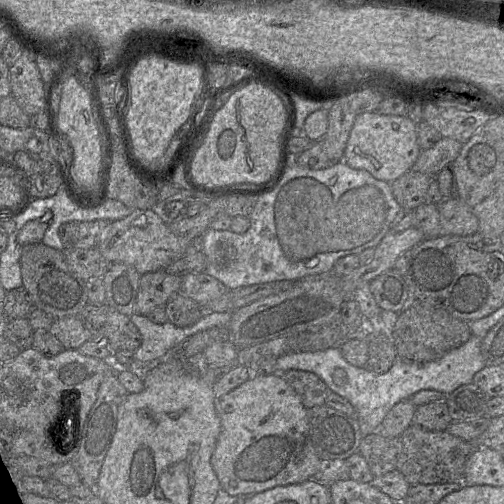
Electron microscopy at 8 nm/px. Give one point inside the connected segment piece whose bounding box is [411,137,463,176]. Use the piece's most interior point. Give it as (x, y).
(431, 161)

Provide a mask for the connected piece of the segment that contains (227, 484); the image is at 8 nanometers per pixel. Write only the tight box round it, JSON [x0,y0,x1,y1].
[210,373,321,497]

